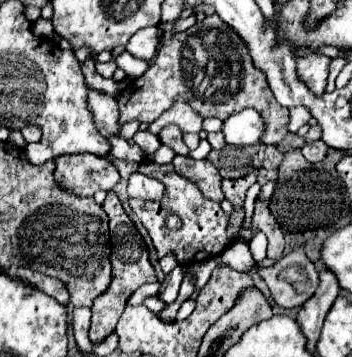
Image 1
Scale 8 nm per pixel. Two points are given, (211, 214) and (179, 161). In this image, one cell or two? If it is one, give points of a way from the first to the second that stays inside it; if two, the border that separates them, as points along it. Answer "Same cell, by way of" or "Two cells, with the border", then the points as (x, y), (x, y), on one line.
Two cells, with the border (172, 163), (176, 172), (193, 180), (208, 200), (221, 203)

